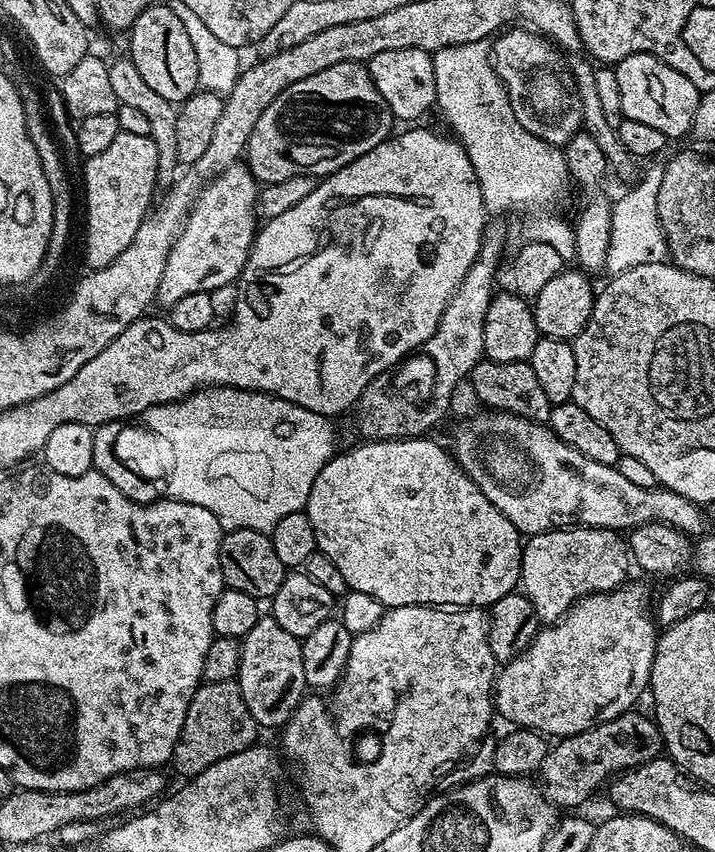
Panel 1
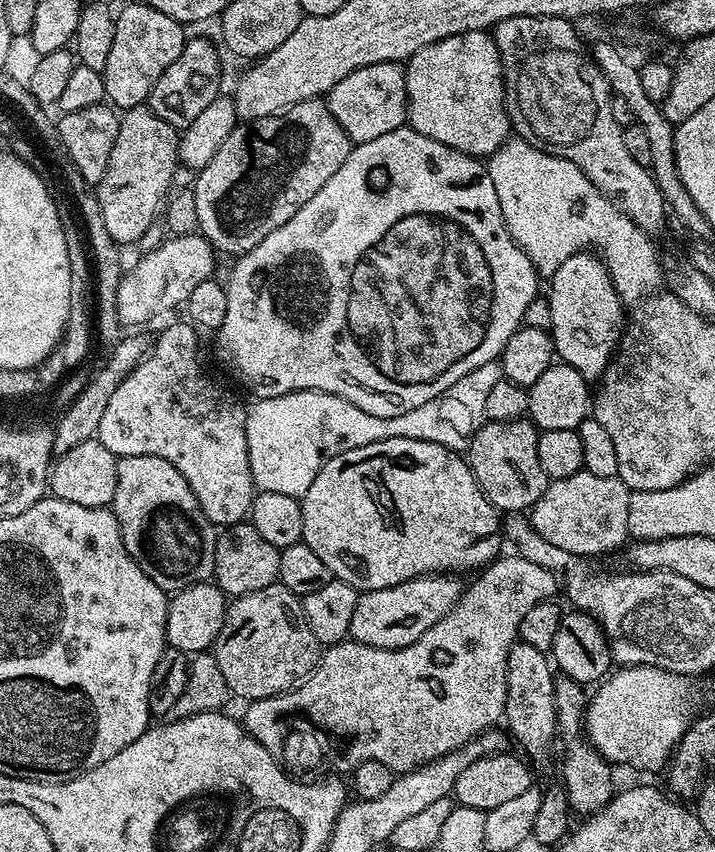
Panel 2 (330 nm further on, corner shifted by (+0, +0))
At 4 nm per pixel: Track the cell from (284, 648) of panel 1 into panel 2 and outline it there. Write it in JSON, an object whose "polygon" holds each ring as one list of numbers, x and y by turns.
{"polygon":[[277,582,262,590,254,590,254,594,237,596,229,603,224,625,214,645,214,655,222,675,226,677,229,693,233,697,245,696,245,701,251,702,287,692,311,676,320,663,322,646,316,641,314,630,310,630,306,622,301,597]]}

